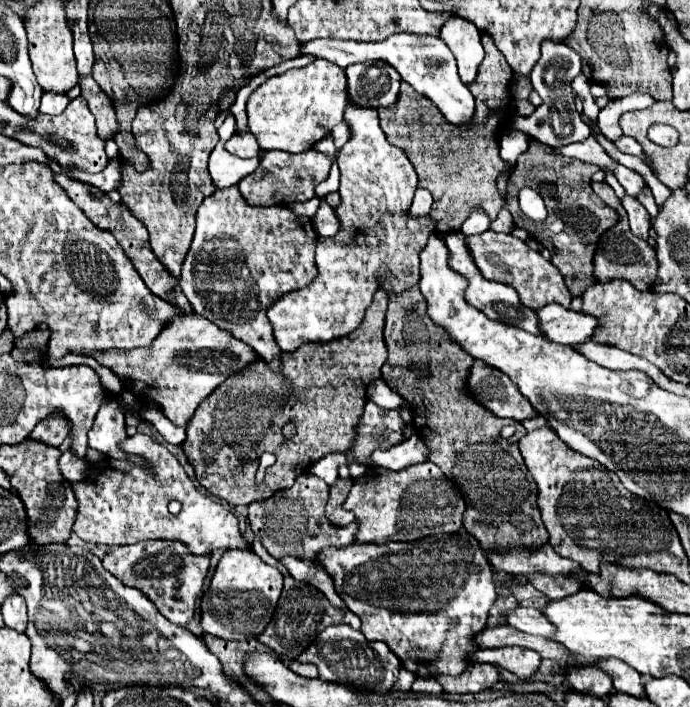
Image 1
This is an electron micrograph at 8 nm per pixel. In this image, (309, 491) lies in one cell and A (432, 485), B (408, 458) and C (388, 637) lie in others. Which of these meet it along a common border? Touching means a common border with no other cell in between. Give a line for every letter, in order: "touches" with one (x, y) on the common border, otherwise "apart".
A: touches (355, 530)
B: apart
C: touches (332, 546)

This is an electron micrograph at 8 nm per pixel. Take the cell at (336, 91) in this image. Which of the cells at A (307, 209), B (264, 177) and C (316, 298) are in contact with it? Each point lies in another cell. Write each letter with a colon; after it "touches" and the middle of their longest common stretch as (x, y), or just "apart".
A: apart
B: touches (286, 151)
C: touches (344, 111)

